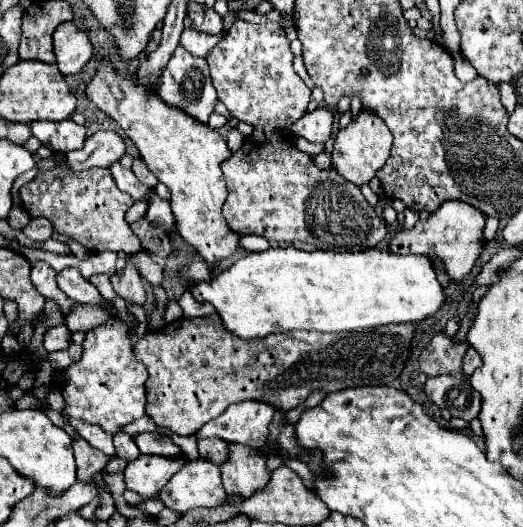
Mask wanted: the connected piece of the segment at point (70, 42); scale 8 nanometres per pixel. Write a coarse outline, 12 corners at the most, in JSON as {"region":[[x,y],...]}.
{"region":[[71,21],[55,29],[57,67],[79,73],[93,55]]}

